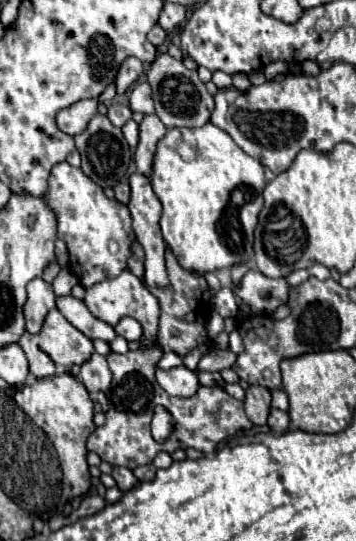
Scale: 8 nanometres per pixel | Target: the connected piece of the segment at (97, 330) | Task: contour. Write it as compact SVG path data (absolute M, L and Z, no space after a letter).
M65 295L65 297L57 297L57 309L63 313L63 317L77 327L83 335L87 335L91 341L93 339L103 339L103 341L113 341L115 339L115 331L113 327L109 327L107 323L101 323L99 319L95 319L89 309L85 307L85 303L73 295Z

